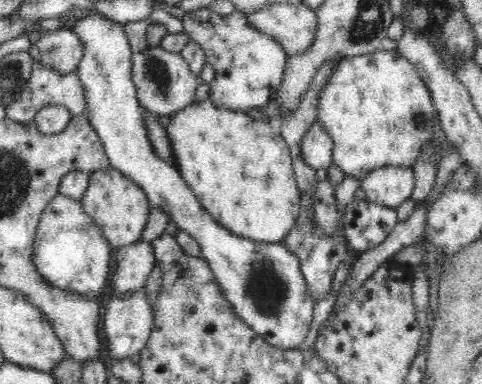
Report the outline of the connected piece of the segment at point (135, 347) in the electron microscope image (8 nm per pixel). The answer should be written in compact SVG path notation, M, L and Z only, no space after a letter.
M132 290L120 296L109 300L104 312L104 334L108 338L108 356L110 360L124 360L132 354L139 353L148 342L152 332L154 314L152 306L143 294L143 290Z

